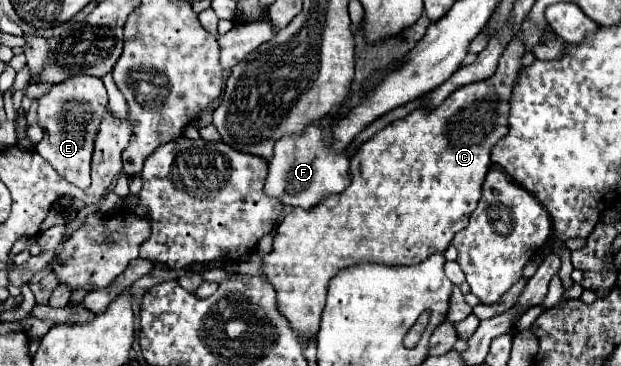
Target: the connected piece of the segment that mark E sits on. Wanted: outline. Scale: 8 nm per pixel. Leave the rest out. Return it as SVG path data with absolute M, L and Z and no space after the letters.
M76 75L70 77L58 85L52 87L50 93L46 93L40 101L38 101L38 125L44 131L44 139L36 145L36 151L64 177L68 179L72 185L80 187L80 189L88 189L90 187L90 157L92 157L92 139L94 139L94 131L98 129L100 117L106 109L108 97L106 97L106 89L100 77L86 77L86 75Z

